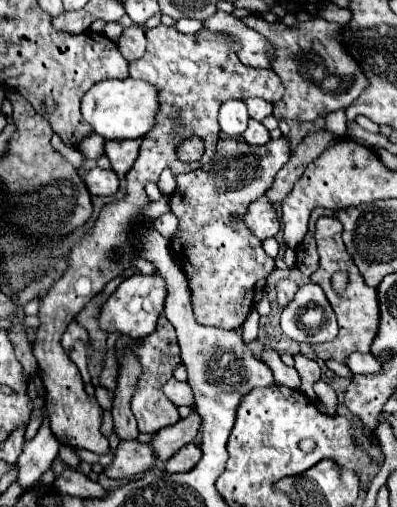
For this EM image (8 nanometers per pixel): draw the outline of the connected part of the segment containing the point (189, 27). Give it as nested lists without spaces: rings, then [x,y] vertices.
[[[183,18],[177,21],[175,27],[182,33],[196,33],[203,28],[203,24],[199,20]]]

